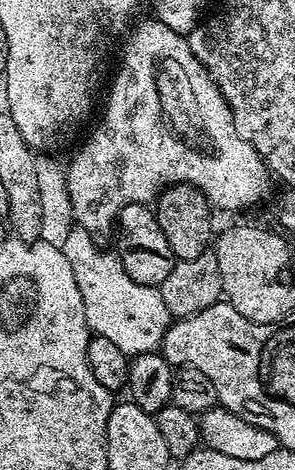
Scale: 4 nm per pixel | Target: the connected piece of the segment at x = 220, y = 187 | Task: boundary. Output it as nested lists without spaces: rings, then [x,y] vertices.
[[[154,17],[147,18],[142,20],[137,27],[135,24],[127,32],[126,40],[128,39],[128,44],[124,47],[124,60],[121,61],[120,72],[117,73],[116,80],[113,81],[112,88],[108,91],[108,104],[104,107],[104,116],[101,117],[100,124],[93,129],[92,136],[73,153],[72,160],[68,163],[68,172],[64,175],[64,187],[68,190],[68,203],[72,206],[73,217],[76,218],[74,220],[75,226],[86,229],[94,237],[101,237],[100,235],[106,234],[111,227],[113,230],[120,218],[120,211],[126,209],[126,205],[134,205],[135,203],[151,204],[160,198],[162,192],[169,185],[197,187],[208,198],[209,204],[217,212],[220,212],[244,211],[247,207],[258,206],[271,193],[272,183],[274,184],[274,176],[269,171],[267,164],[264,163],[264,158],[250,144],[242,141],[242,137],[236,135],[234,121],[232,120],[232,108],[224,99],[224,93],[216,84],[216,80],[208,74],[208,69],[200,64],[198,57],[194,57],[187,38],[181,32],[162,25],[162,21],[158,21]]]

